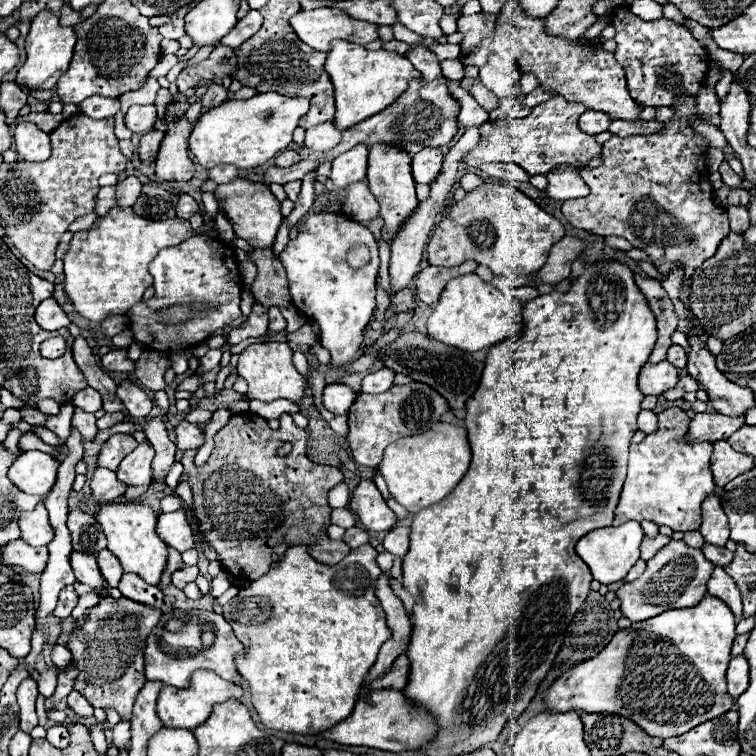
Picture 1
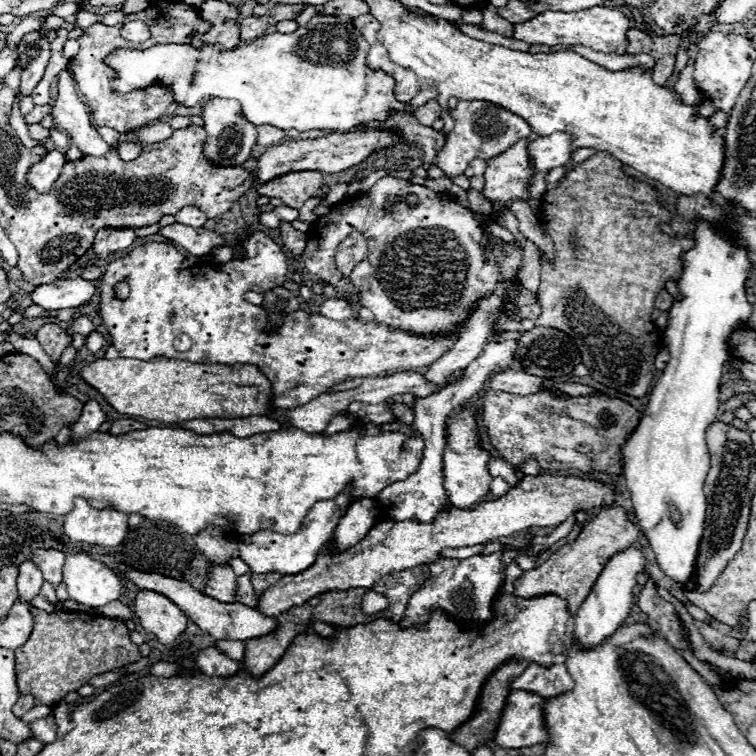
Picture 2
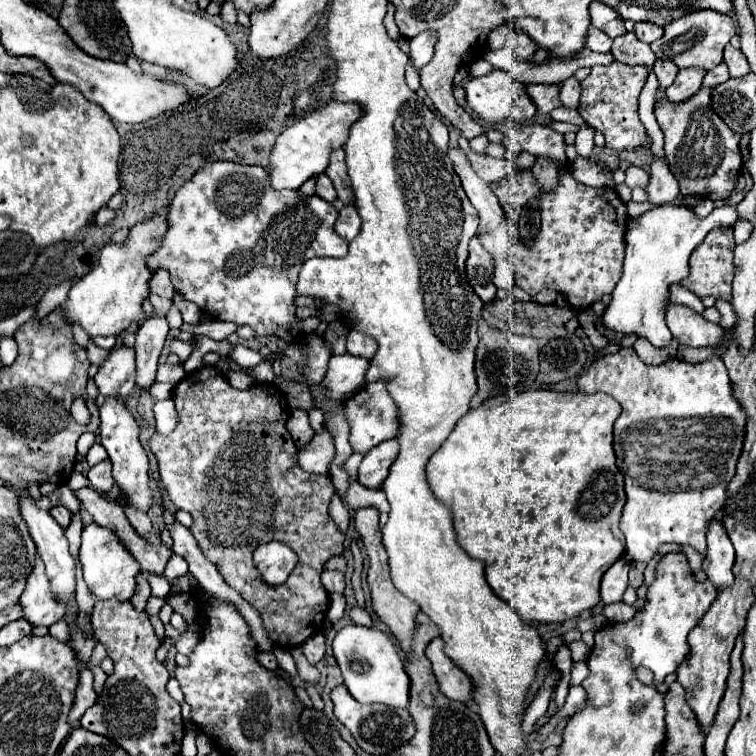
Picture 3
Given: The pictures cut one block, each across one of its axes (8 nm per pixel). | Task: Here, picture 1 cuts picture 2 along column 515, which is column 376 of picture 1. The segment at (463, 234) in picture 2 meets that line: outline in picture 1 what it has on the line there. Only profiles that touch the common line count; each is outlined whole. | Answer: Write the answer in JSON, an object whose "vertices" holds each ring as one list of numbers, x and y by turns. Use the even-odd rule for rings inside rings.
{"vertices":[[312,214,308,216,304,224,304,232,298,232,296,238,288,242,284,252,280,254,280,260,288,272,288,288,290,296,294,300,294,306,308,316,312,322,320,326,320,344,330,352,330,366,332,368,344,368,348,366,356,354,360,352,364,344,364,330,370,324,376,308,374,292,376,292,376,276,378,276,378,244,368,228,362,224,350,220,344,214,328,216,328,214],[352,244,366,244,370,248,370,262,362,268,350,268,346,264,346,250]]}

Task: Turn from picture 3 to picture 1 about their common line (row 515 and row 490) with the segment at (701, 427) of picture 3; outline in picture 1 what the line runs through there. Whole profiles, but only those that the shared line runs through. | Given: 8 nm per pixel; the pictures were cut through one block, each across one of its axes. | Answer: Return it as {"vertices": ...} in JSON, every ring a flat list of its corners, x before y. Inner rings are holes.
{"vertices":[[668,408,658,414,658,430,648,434,640,444,630,444,630,464,626,484,620,494,614,524,628,520,650,520,658,526,668,526,676,532,700,530,700,504,714,494,714,480,710,472,712,444,684,444,678,438,688,432,690,416,682,408]]}

